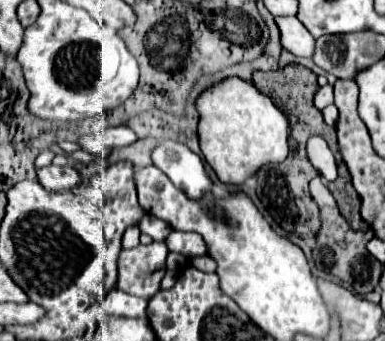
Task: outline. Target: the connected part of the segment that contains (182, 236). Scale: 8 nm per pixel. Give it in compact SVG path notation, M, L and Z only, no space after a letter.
M173 230L169 234L167 248L169 248L169 252L179 252L179 254L185 254L187 258L203 256L207 252L201 236L193 234L193 232L177 232L177 230Z

